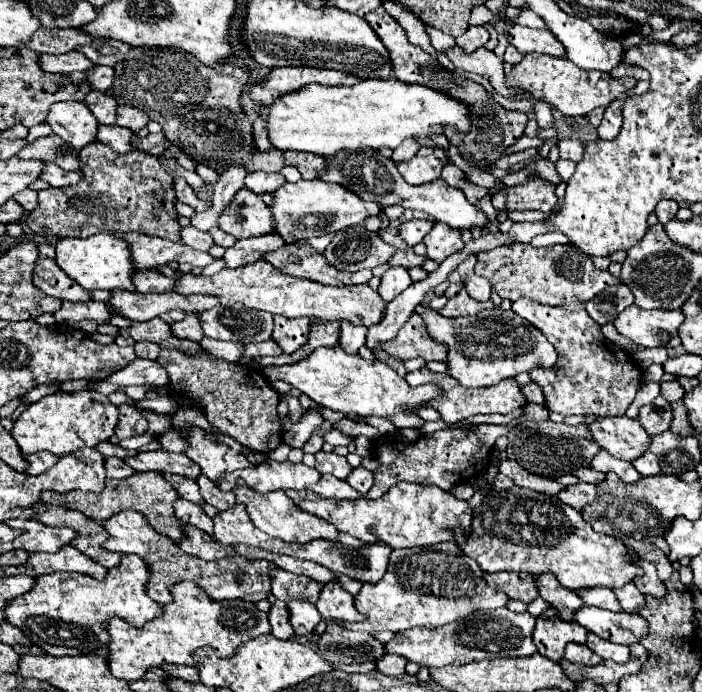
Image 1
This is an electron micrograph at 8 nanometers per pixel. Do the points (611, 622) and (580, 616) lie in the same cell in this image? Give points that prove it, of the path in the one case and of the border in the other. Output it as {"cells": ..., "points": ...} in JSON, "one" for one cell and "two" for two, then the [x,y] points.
{"cells":"one","points":[[595,619]]}

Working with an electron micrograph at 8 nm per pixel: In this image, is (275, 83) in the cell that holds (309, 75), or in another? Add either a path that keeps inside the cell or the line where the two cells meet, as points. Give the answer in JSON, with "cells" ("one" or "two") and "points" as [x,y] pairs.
{"cells":"one","points":[[296,82]]}

